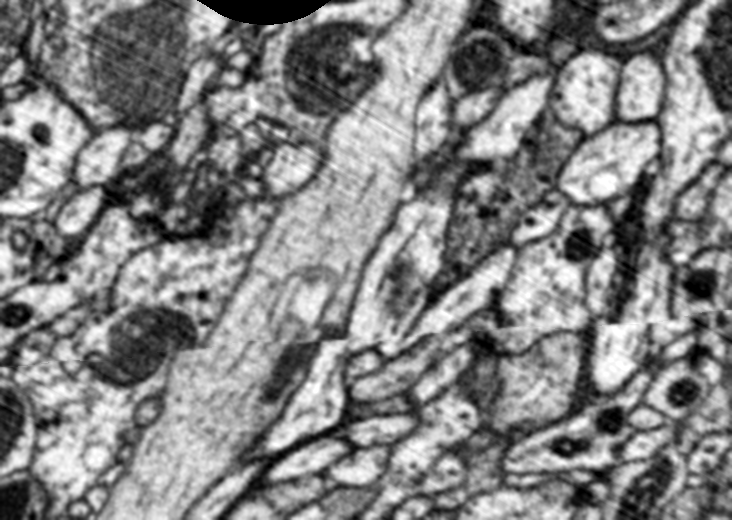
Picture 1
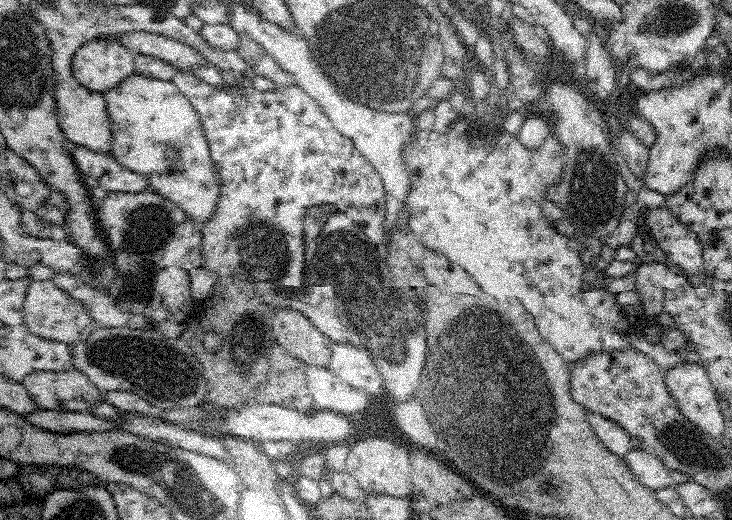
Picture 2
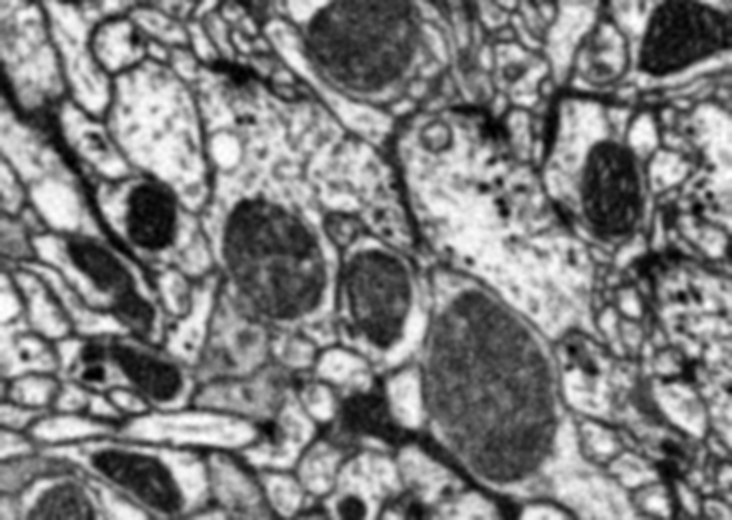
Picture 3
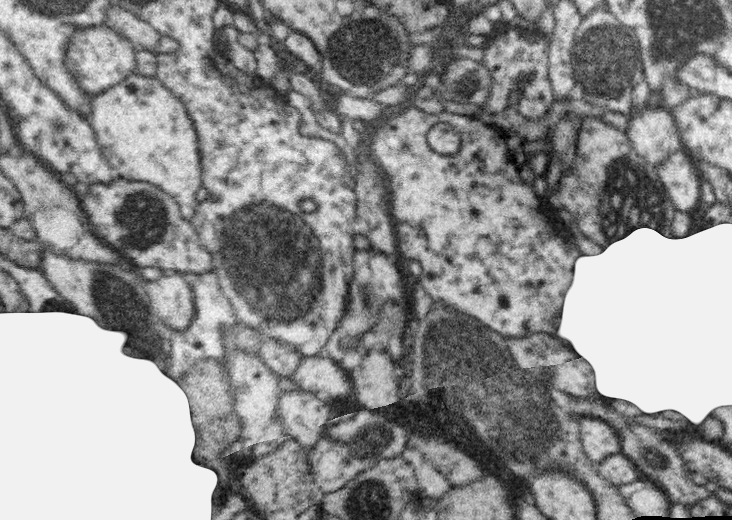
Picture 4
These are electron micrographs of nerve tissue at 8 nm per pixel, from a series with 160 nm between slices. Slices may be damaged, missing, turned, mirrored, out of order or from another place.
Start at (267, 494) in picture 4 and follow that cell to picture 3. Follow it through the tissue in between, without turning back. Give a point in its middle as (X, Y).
(285, 496)

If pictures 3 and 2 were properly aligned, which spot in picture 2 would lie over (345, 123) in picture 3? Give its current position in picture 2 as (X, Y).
(346, 121)

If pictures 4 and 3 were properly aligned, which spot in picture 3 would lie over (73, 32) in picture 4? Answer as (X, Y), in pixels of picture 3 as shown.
(88, 14)

